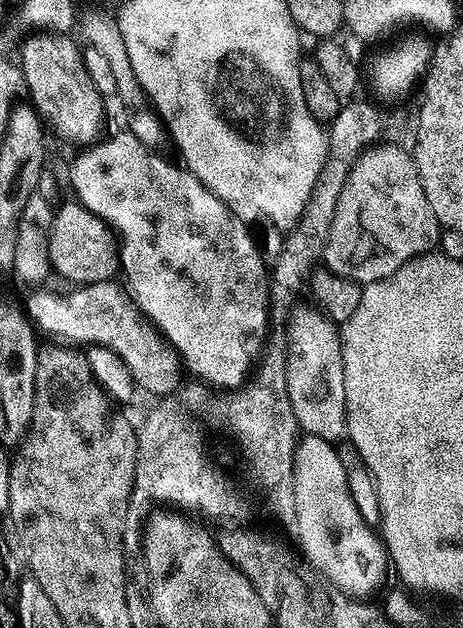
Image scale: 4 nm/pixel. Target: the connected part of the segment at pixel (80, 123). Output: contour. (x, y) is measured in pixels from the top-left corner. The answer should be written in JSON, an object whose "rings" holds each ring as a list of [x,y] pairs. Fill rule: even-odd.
{"rings":[[[30,34],[22,44],[20,67],[25,91],[30,91],[29,103],[33,104],[47,125],[54,127],[54,132],[62,140],[78,146],[90,146],[99,139],[102,132],[102,119],[106,116],[104,98],[96,90],[92,78],[88,78],[88,66],[84,66],[83,49],[77,39],[69,40],[66,34]]]}

